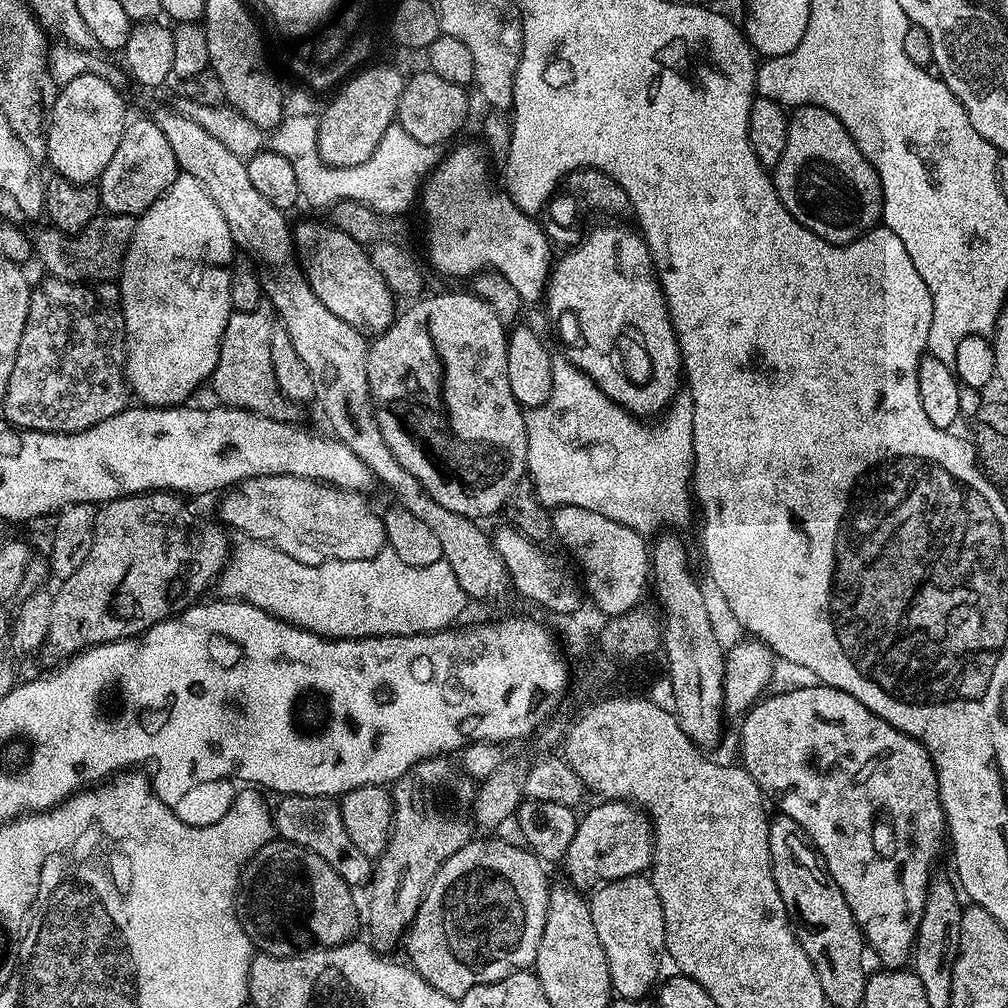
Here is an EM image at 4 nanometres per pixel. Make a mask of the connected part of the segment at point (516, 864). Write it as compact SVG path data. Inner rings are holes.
M474 838L462 846L458 854L450 854L450 858L446 858L438 874L434 874L402 944L417 974L430 982L434 990L442 990L442 994L453 998L464 996L466 990L479 984L498 982L515 972L531 969L546 926L550 879L544 873L545 865L540 857L519 844L491 839Z

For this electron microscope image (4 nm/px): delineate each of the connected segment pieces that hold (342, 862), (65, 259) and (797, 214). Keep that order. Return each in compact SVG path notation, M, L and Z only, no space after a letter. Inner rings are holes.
M281 795L274 804L272 812L272 827L275 835L291 844L297 844L310 849L318 858L326 858L334 870L340 872L340 877L349 884L367 885L372 879L374 867L373 857L362 854L358 846L348 836L346 826L342 822L339 803L331 796L286 796Z
M100 214L83 232L75 234L65 235L48 226L45 227L45 232L35 234L34 252L38 260L40 256L49 277L77 282L108 282L121 270L136 224L135 216Z
M805 104L804 107L795 109L795 111L789 115L786 150L782 150L782 158L776 163L774 169L774 183L776 185L778 198L784 203L786 210L790 210L790 214L794 214L794 218L797 222L802 226L806 226L806 230L818 234L818 238L822 238L831 244L849 244L851 240L857 240L859 236L863 236L869 228L877 227L878 221L881 219L884 211L882 186L880 185L880 179L874 170L874 166L870 166L870 162L864 157L862 150L858 150L854 138L850 138L850 134L846 130L846 126L842 126L842 122L838 122L838 118L834 118L834 114L830 114L825 108L819 108L818 106Z

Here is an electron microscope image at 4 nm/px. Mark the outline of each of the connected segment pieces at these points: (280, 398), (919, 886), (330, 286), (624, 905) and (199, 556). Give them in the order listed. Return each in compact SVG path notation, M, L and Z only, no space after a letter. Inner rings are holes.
M261 306L253 312L233 311L222 334L220 353L216 369L210 377L210 385L216 391L221 405L229 408L245 408L248 412L259 412L261 416L285 419L284 411L290 408L289 401L280 393L274 378L274 366L270 366L270 338L274 316L267 307Z
M813 683L813 688L796 688L793 692L780 692L777 696L769 695L752 705L750 711L743 717L744 725L740 728L740 756L742 766L754 778L754 782L760 787L769 801L777 804L783 815L794 818L806 834L814 842L814 846L824 859L829 874L838 882L838 890L846 898L846 906L854 914L861 932L869 949L872 948L880 955L881 965L884 968L902 968L909 963L910 953L913 951L916 942L916 931L922 918L922 910L926 902L928 886L933 879L932 863L940 852L940 839L943 841L946 836L946 823L944 821L944 810L940 801L940 790L938 786L938 774L932 765L930 754L914 738L910 738L902 730L890 726L878 714L866 710L858 698L846 694L837 688L829 688L826 684Z
M304 220L295 225L294 255L304 269L314 294L321 299L322 306L326 306L326 310L331 310L337 318L342 318L342 322L350 322L350 326L365 334L379 334L396 319L397 297L388 289L365 245L350 238L350 234L341 228L328 222L319 224L316 220Z
M647 875L627 876L595 889L588 909L594 918L594 930L598 930L598 942L606 950L613 993L621 1000L645 999L661 979L660 963L666 960L664 911L658 890Z
M142 492L139 496L123 496L117 500L110 500L97 511L94 546L90 546L90 554L86 558L86 562L82 562L82 566L78 566L78 570L74 570L74 574L70 574L70 578L59 581L58 587L60 589L55 589L50 610L50 630L48 631L46 648L49 648L54 655L60 656L59 658L71 658L77 652L83 652L85 648L92 648L95 644L139 638L155 624L160 624L163 620L171 618L197 603L198 598L203 597L200 595L211 584L213 587L219 581L220 571L224 569L230 555L230 539L228 540L227 534L223 532L225 529L215 519L212 521L207 520L204 516L199 516L190 505L184 503L188 503L185 497L175 492Z

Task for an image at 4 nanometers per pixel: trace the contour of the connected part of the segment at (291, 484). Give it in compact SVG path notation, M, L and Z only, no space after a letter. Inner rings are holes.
M263 476L233 484L220 498L219 519L225 525L233 524L247 539L268 544L303 564L325 564L327 560L372 560L386 548L381 513L376 513L368 505L367 495L347 492L345 488L333 488L331 484L297 476Z

